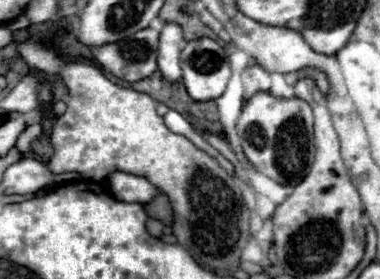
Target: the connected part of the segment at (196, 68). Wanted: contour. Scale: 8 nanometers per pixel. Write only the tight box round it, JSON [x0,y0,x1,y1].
[180,38,230,102]

